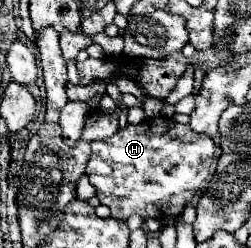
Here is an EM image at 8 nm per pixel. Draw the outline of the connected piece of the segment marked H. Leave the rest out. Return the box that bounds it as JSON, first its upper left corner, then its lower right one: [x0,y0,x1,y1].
[85,118,215,220]

